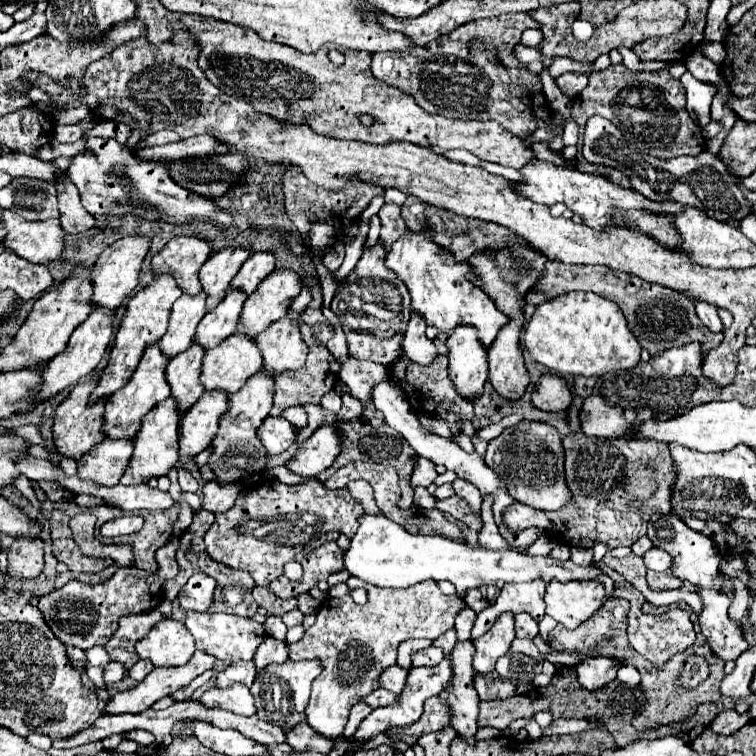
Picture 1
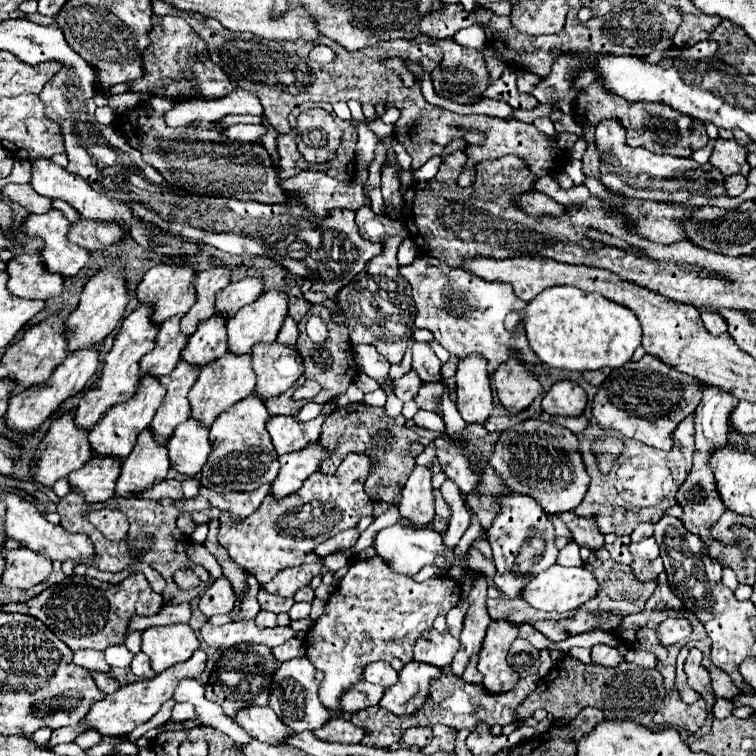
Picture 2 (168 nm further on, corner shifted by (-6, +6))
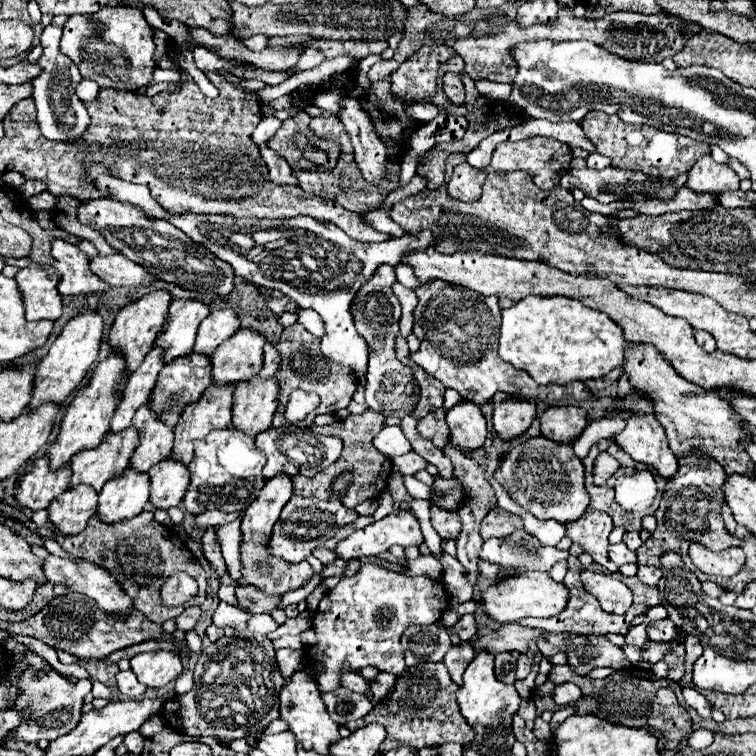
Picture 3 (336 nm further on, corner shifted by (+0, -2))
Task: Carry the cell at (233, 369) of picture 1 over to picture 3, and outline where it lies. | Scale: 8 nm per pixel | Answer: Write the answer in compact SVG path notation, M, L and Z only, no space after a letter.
M210 384L206 388L206 392L194 402L194 404L186 404L186 408L182 410L182 416L176 424L176 438L174 438L174 450L172 456L180 462L190 462L194 456L194 442L206 438L212 430L216 428L226 428L230 426L232 420L232 404L234 404L234 388L230 388L230 384Z

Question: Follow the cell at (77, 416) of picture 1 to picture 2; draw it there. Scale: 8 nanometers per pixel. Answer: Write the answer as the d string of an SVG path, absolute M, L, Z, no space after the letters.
M74 412L64 414L62 418L54 420L48 434L44 436L42 444L38 446L36 456L36 472L32 472L32 480L36 484L42 484L46 488L52 488L56 480L66 478L70 472L80 470L92 456L92 450L88 448L88 430L82 430L74 424Z

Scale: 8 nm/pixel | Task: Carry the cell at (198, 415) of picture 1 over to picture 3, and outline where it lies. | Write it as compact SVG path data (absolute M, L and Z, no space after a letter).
M168 456L166 460L162 460L162 464L156 464L154 468L150 468L148 474L152 476L150 502L156 508L178 506L178 502L182 500L190 484L188 464L178 464L178 460Z

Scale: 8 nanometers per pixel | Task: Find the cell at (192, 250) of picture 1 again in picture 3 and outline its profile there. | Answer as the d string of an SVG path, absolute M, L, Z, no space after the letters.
M158 290L158 292L144 294L142 298L126 304L126 306L118 312L118 316L116 316L116 320L114 320L112 328L110 328L108 340L110 340L110 344L112 344L114 350L126 354L128 372L134 372L134 368L138 368L138 366L142 364L144 356L146 356L148 350L154 346L154 340L156 340L158 332L162 332L162 328L164 328L164 324L166 324L170 300L172 300L172 296L170 296L168 290Z

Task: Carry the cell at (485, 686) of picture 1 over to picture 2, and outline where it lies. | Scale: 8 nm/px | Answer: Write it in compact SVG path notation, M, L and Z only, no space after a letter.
M473 656L468 660L470 664L468 664L466 670L464 670L464 678L466 678L466 682L472 682L472 684L480 684L480 682L482 682L482 676L480 676L480 672L478 672L477 668L477 661L477 656Z

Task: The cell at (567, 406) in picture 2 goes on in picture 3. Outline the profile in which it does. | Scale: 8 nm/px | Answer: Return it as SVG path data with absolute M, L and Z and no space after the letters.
M578 406L546 408L540 416L542 436L556 442L574 442L586 424L586 410Z

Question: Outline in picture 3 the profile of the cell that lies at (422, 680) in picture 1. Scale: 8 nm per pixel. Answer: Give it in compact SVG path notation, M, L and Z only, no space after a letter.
M382 672L378 674L376 680L372 680L372 690L368 692L368 700L372 704L378 704L378 700L386 700L386 696L390 696L390 692L394 692L394 674Z

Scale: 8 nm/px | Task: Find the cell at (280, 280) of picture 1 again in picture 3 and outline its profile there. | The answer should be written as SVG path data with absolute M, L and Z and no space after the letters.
M240 328L230 340L218 346L212 356L212 382L238 384L262 370L266 336L254 328Z

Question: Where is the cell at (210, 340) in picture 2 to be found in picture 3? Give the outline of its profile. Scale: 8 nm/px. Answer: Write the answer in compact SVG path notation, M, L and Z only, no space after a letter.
M190 352L188 356L180 356L178 360L172 360L162 368L158 376L158 384L150 396L150 408L162 416L162 420L170 426L178 422L180 412L188 402L194 402L200 398L200 394L210 386L210 356L200 356L198 352Z

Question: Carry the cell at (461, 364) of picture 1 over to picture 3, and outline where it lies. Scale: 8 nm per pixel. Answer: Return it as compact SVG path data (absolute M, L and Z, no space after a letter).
M460 400L454 408L450 408L446 412L446 424L450 428L450 434L452 434L452 444L460 450L476 450L484 444L486 440L486 418L482 414L482 408L478 404L470 404L470 400Z

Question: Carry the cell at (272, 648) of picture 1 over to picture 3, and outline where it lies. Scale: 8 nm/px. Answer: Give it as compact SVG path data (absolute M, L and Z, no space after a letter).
M290 648L278 650L276 652L276 662L278 662L278 668L280 668L282 676L290 678L292 672L304 668L304 652L302 650L290 650Z

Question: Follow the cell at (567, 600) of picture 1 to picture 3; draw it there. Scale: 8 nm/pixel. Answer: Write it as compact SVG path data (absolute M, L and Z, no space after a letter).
M526 572L526 574L496 582L492 588L482 592L482 602L484 602L482 610L490 618L498 620L500 624L510 624L526 616L536 616L536 618L556 616L562 610L566 610L568 600L570 600L570 590L566 588L564 582L552 580L546 572Z

